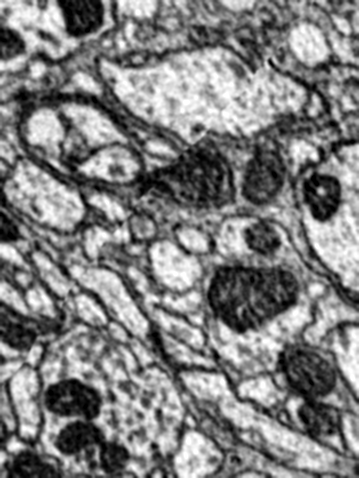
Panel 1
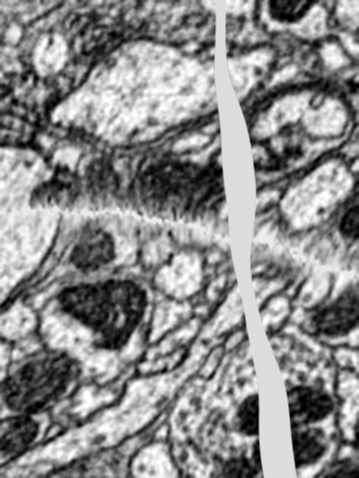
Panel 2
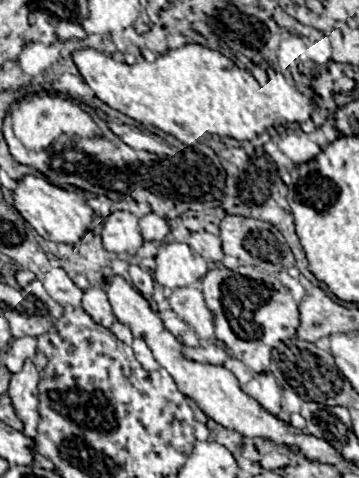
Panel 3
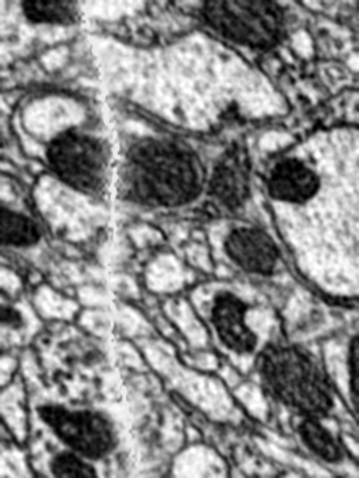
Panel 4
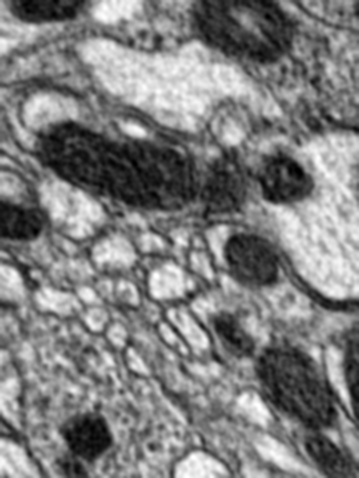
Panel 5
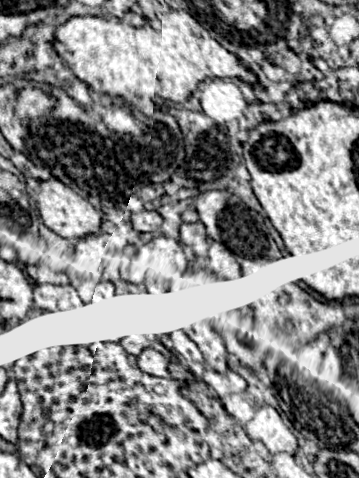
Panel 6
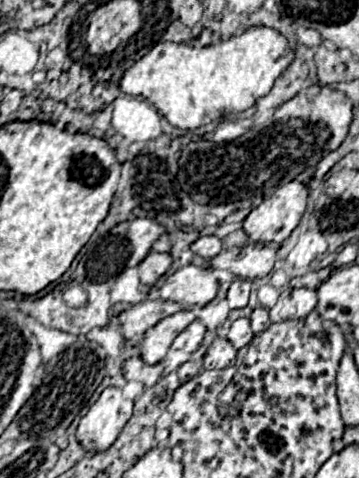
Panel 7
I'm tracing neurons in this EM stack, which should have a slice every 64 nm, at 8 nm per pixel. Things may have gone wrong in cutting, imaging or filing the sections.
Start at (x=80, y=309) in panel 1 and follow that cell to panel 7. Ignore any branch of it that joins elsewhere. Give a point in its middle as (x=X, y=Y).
(x=259, y=318)

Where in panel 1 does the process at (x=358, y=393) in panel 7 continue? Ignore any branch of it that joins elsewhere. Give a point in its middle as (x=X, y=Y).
(x=24, y=383)

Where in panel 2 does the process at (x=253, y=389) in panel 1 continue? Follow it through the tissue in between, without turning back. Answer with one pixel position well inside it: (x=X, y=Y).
(x=88, y=398)

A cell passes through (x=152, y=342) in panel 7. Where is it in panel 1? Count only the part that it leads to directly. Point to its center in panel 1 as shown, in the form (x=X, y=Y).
(x=191, y=305)

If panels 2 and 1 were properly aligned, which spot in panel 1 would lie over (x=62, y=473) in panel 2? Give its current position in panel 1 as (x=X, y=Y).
(x=280, y=464)

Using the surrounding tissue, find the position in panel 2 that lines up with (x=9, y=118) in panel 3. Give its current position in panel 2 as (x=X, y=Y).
(x=353, y=107)

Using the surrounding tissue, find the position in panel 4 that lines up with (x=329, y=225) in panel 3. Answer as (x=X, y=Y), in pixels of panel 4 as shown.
(x=315, y=220)

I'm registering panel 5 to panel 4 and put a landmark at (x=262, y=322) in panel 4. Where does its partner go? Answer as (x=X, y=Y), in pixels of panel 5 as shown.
(x=263, y=328)

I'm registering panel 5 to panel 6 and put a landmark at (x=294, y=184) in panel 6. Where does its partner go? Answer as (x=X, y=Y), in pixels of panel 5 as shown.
(x=297, y=206)

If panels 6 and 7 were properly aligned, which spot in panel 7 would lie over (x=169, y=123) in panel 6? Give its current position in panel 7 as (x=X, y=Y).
(x=185, y=151)

